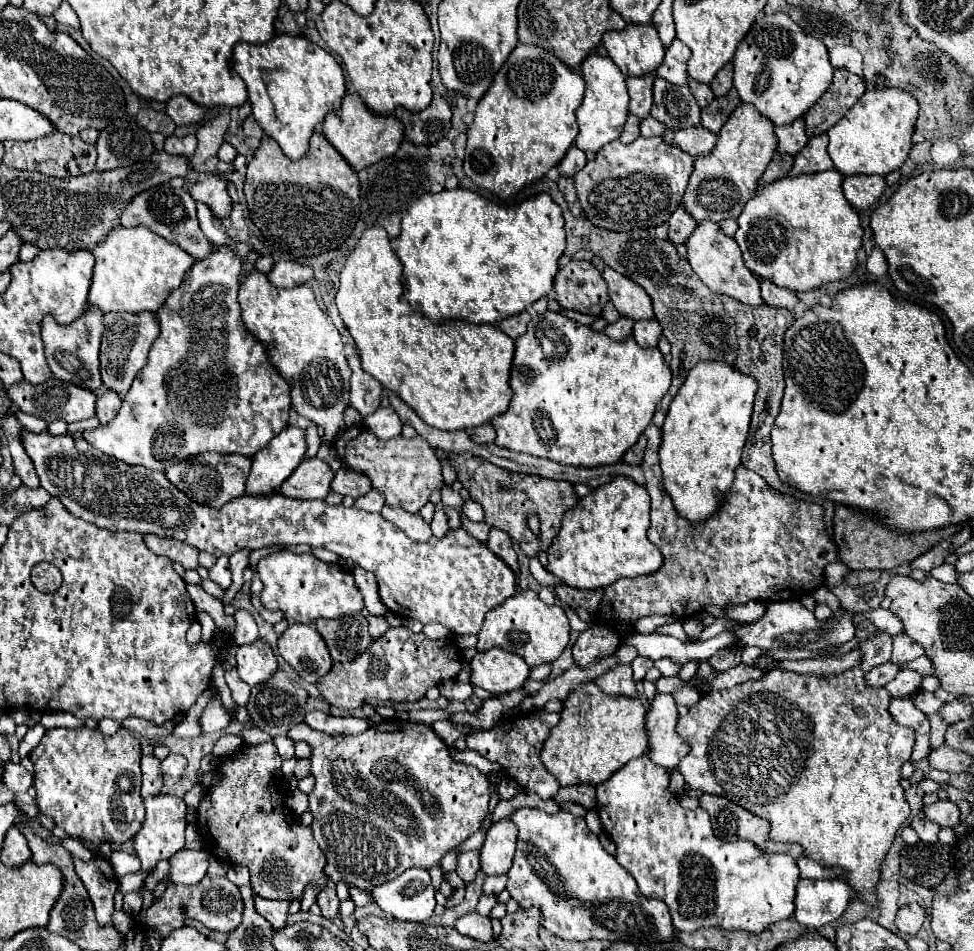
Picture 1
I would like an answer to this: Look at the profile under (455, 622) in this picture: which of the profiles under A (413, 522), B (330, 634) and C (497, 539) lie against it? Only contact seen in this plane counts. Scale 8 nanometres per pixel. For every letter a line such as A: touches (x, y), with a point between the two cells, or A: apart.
A: touches (403, 531)
B: apart
C: touches (501, 560)

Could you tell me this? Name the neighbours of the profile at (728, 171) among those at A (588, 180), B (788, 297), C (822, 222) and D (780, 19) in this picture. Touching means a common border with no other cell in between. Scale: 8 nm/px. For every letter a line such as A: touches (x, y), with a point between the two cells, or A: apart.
A: touches (687, 181)
B: apart
C: touches (746, 203)
D: touches (759, 112)

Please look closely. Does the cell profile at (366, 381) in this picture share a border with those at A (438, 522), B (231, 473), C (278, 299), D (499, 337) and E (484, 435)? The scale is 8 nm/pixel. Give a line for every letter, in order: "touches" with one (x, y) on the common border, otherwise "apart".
A: apart
B: apart
C: touches (349, 380)
D: touches (368, 372)
E: apart

